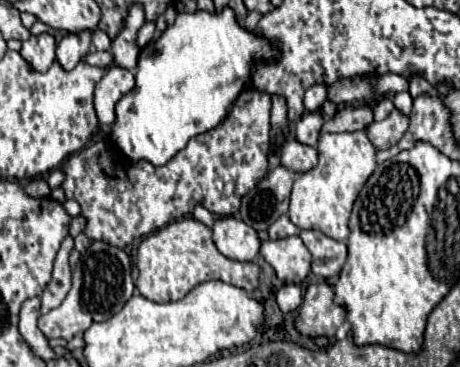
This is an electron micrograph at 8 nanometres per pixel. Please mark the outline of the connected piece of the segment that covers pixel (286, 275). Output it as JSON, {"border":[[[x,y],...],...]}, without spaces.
{"border":[[[286,237],[278,241],[264,241],[260,255],[270,263],[284,283],[300,285],[310,273],[310,251],[300,237]]]}

